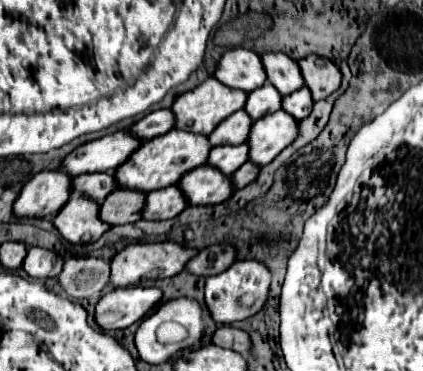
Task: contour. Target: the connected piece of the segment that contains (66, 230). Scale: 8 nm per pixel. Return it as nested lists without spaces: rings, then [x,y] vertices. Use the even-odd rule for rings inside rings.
[[[82,194],[70,196],[70,200],[62,206],[58,216],[54,218],[54,226],[72,244],[88,240],[94,242],[106,232],[106,228],[110,228],[98,216],[98,202]]]

